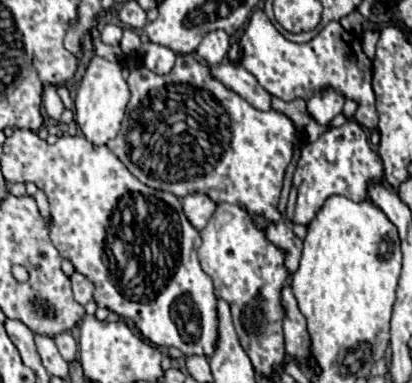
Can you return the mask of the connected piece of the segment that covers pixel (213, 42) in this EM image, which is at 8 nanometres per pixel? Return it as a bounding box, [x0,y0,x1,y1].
[197,30,229,66]

